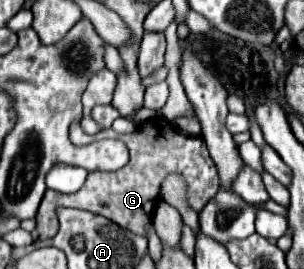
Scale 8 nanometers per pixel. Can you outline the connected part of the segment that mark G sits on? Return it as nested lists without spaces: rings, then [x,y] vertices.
[[[78,119],[76,123],[70,125],[70,139],[74,141],[74,145],[86,145],[86,143],[92,143],[98,139],[120,139],[126,143],[126,147],[130,151],[130,161],[118,171],[90,171],[84,187],[76,193],[64,195],[64,193],[48,189],[44,193],[44,199],[42,199],[38,215],[36,215],[38,225],[32,231],[34,241],[54,237],[54,233],[58,231],[58,221],[56,221],[58,207],[74,207],[74,209],[98,213],[98,215],[104,215],[110,221],[122,225],[124,229],[146,235],[146,225],[150,223],[154,205],[160,197],[160,183],[172,171],[178,171],[184,175],[184,179],[188,183],[188,201],[196,211],[200,211],[204,207],[204,203],[210,197],[214,197],[214,193],[218,191],[218,171],[216,171],[212,157],[208,155],[208,149],[206,149],[206,143],[202,141],[202,137],[182,135],[164,119],[150,119],[148,123],[140,125],[138,131],[132,135],[120,135],[114,129],[102,129],[96,135],[88,135],[88,133],[84,133],[80,121],[82,119]]]

